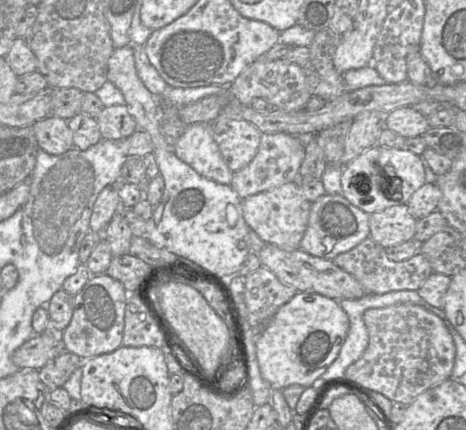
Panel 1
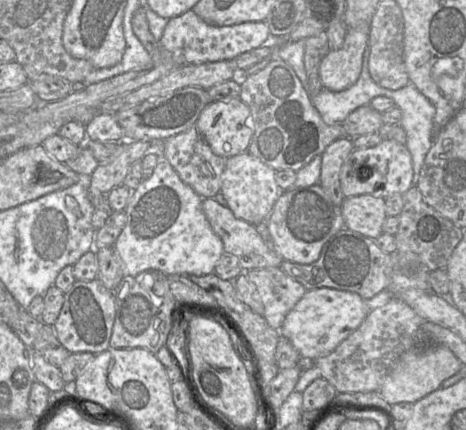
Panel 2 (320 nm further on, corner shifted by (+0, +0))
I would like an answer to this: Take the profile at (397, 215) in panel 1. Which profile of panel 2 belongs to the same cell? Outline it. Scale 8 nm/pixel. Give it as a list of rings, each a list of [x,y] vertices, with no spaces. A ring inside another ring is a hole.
[[[368,194],[345,197],[341,209],[345,228],[372,240],[383,233],[382,225],[387,218],[384,198]]]

